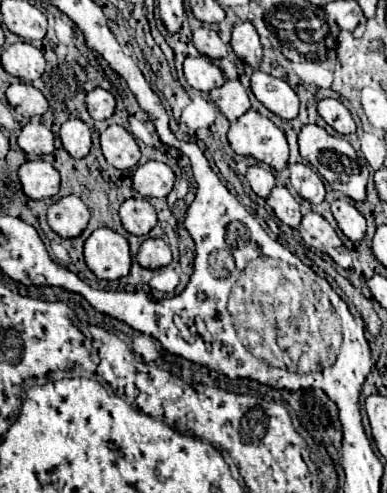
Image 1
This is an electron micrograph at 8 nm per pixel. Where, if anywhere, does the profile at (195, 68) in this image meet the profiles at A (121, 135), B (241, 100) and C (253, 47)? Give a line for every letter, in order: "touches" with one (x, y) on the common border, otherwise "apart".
A: apart
B: touches (217, 86)
C: apart

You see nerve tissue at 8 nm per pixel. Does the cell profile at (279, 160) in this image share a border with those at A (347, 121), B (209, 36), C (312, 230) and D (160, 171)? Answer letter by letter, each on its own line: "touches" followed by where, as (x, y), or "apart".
A: apart
B: apart
C: apart
D: apart

